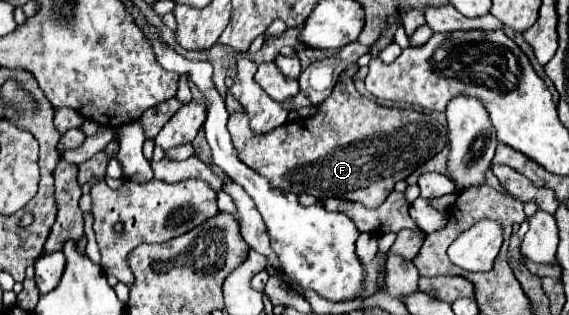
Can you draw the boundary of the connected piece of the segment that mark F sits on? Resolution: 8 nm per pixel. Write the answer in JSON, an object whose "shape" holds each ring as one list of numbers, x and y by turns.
{"shape":[[342,78,336,82,330,98,322,102,322,108,316,116,298,120,298,122,286,122,278,126,276,130,268,134,254,134,248,128,248,116,244,112,230,114,228,130,234,142,234,148,238,152,238,158,258,174,262,174,270,186,280,188,284,192,294,194,312,194,318,200,324,200,328,196,360,202,366,208,376,208,392,190,398,180,404,180,412,170,416,170,420,164,424,164,428,158,438,154,444,148,446,132,444,126,430,114,422,110,402,110,402,108,386,108,376,104,370,98,364,98,350,78]]}

